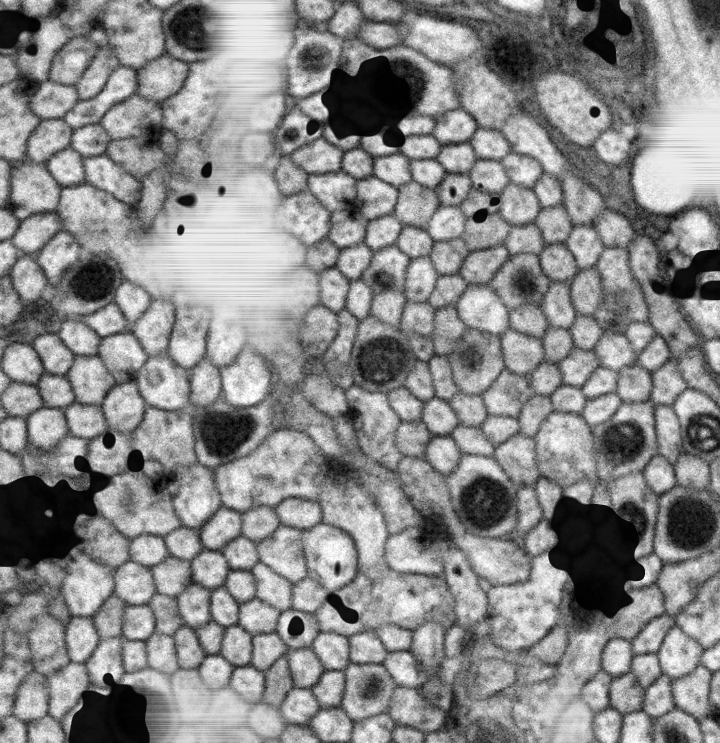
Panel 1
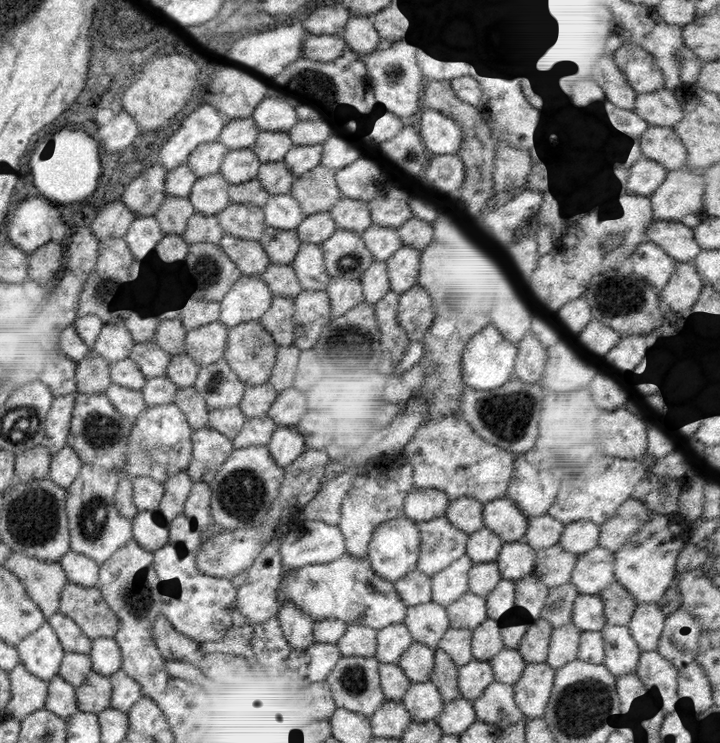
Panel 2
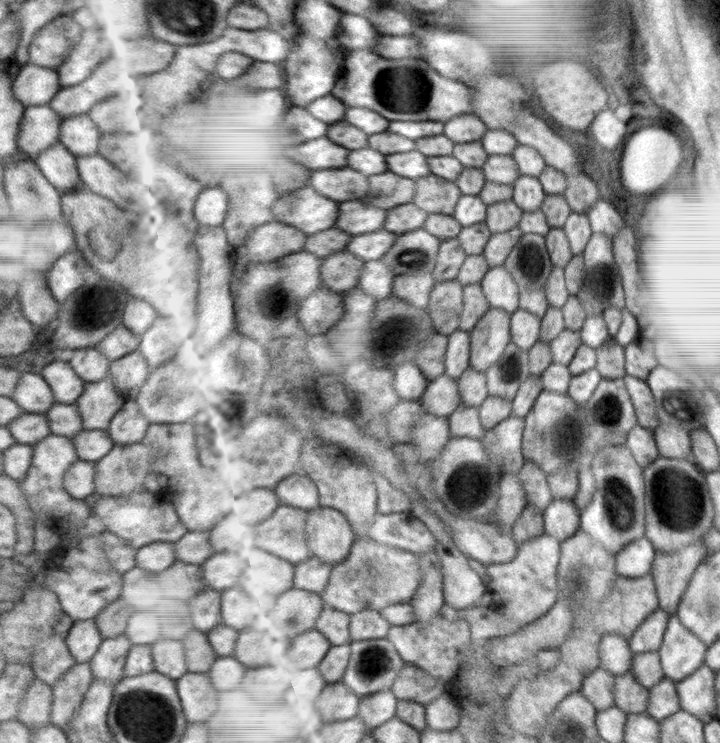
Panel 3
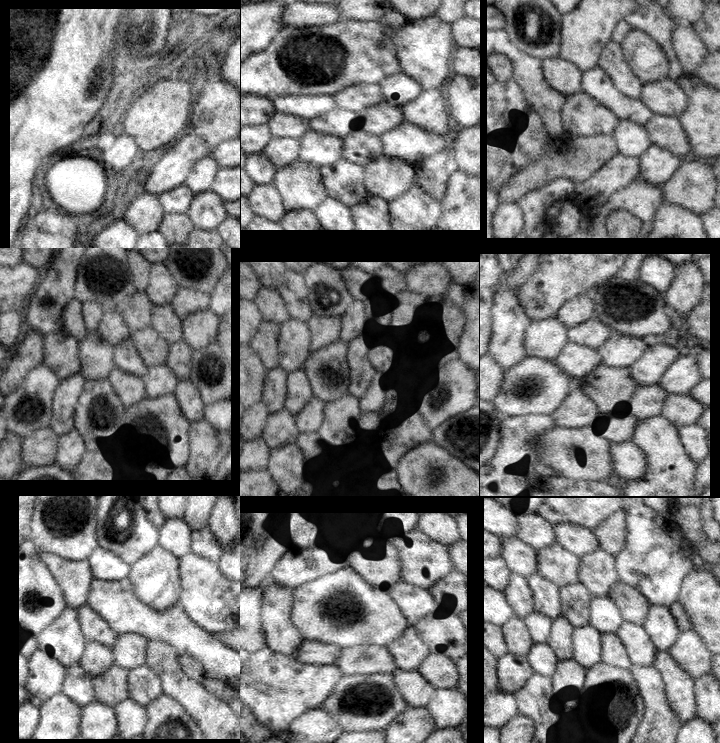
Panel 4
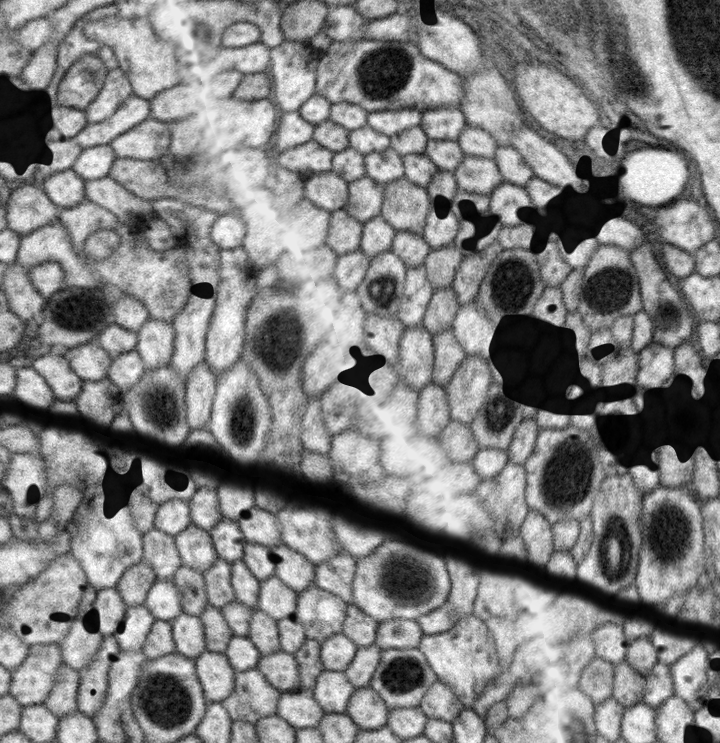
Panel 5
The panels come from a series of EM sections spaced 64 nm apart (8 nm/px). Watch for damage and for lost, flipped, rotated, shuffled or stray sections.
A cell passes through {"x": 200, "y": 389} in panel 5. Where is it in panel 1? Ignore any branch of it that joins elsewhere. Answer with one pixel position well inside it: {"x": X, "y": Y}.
{"x": 208, "y": 388}

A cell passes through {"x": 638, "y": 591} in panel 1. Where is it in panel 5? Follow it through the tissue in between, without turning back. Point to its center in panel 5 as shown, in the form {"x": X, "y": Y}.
{"x": 577, "y": 610}

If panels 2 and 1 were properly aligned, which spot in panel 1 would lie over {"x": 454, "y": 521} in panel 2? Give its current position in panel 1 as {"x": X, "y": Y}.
{"x": 272, "y": 529}

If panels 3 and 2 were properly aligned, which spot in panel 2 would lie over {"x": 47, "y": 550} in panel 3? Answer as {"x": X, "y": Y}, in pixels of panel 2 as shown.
{"x": 688, "y": 516}

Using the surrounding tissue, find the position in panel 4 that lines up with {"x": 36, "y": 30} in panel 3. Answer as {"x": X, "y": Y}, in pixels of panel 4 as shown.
{"x": 661, "y": 46}

